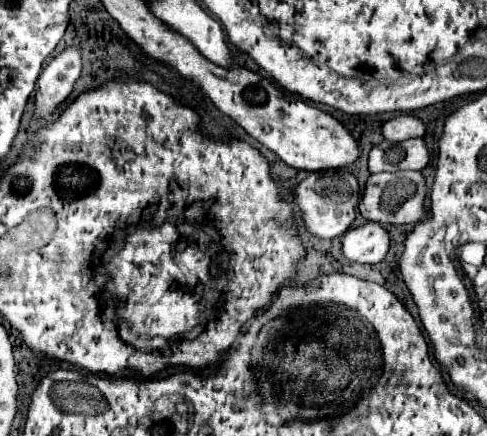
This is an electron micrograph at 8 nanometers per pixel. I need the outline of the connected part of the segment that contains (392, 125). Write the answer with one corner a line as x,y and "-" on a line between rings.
395,116
381,126
381,136
389,142
403,142
425,134
425,124
415,116

